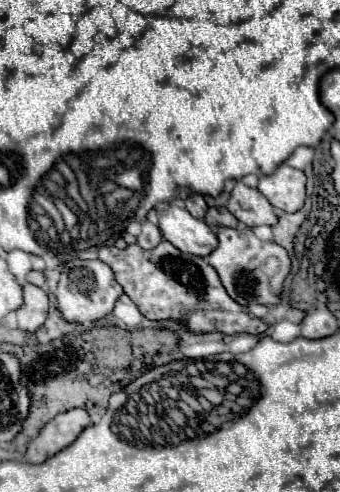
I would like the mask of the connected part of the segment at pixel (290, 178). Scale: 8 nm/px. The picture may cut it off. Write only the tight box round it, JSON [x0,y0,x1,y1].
[257,164,305,212]

